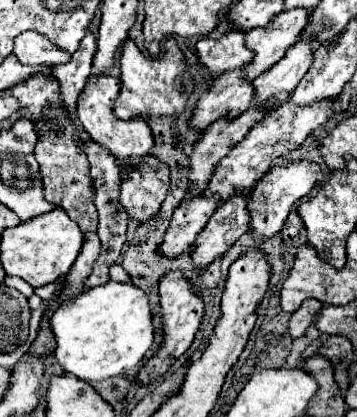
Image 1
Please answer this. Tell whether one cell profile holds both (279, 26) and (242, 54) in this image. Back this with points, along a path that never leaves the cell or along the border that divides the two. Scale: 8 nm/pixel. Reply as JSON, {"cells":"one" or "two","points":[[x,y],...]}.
{"cells":"two","points":[[243,68],[243,66],[247,65],[247,62],[251,61],[251,58],[255,57],[254,51],[247,48],[246,45],[247,32]]}

